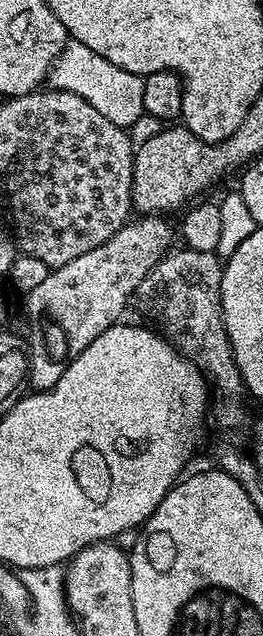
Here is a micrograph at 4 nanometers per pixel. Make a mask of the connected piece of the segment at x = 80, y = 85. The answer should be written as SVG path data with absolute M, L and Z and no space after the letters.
M68 39L55 60L49 73L49 84L56 92L77 94L77 98L85 98L93 110L109 118L118 128L130 129L139 119L144 119L142 102L144 101L144 77L133 74L129 70L121 70L121 66L113 66L113 62L105 62L101 54L93 54L89 46Z

